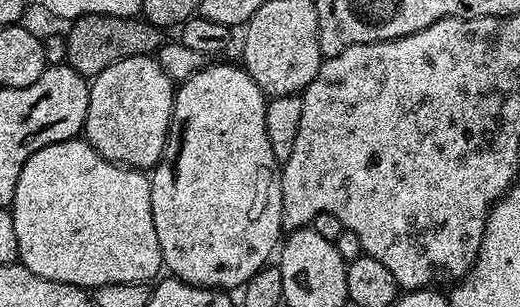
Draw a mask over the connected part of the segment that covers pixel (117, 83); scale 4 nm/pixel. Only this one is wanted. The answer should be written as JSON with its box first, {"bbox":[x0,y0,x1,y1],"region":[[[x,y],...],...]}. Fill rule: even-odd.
{"bbox":[85,54,176,172],"region":[[[145,54],[120,60],[90,82],[85,141],[109,162],[117,162],[143,172],[158,165],[166,150],[170,122],[174,119],[176,83],[164,72],[157,57]]]}

